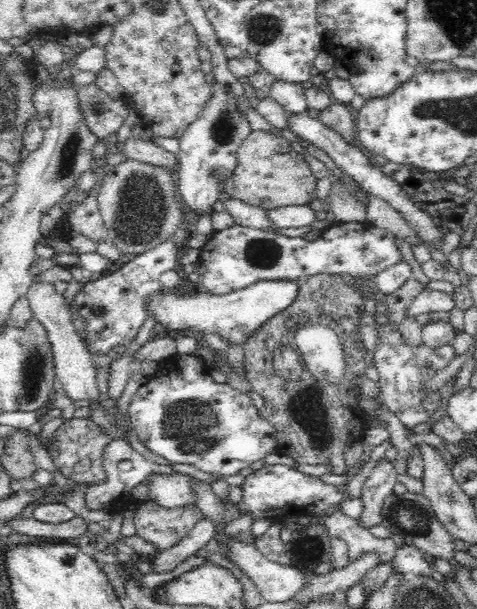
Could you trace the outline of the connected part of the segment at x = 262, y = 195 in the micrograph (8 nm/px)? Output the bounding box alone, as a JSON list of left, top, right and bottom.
[225,131,317,209]

